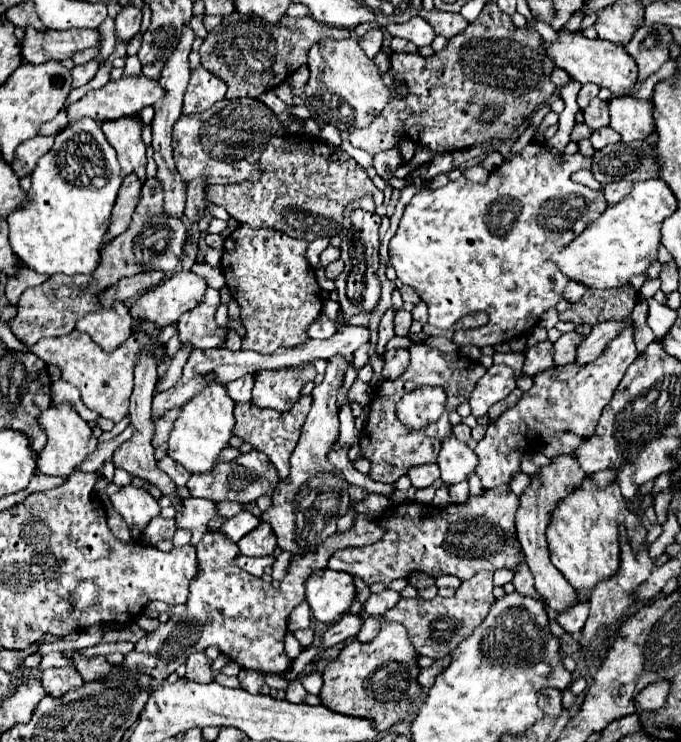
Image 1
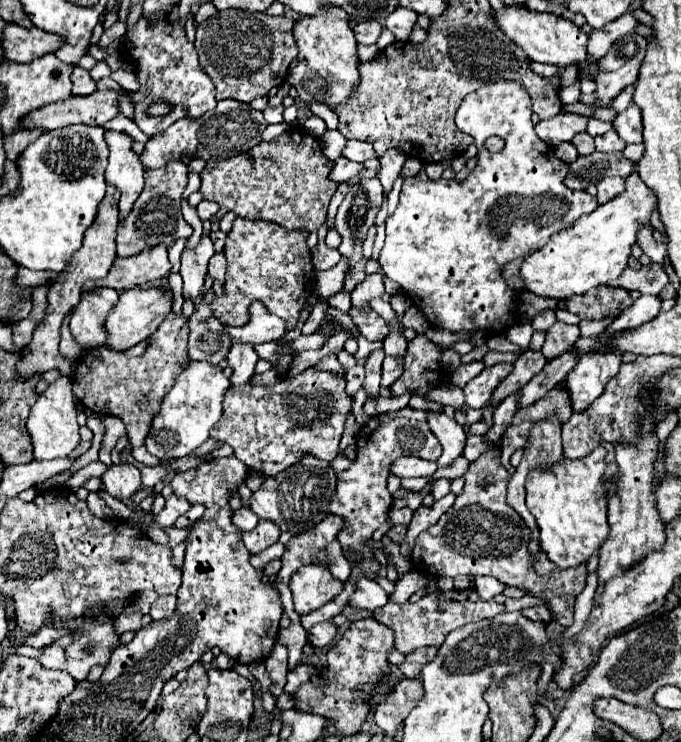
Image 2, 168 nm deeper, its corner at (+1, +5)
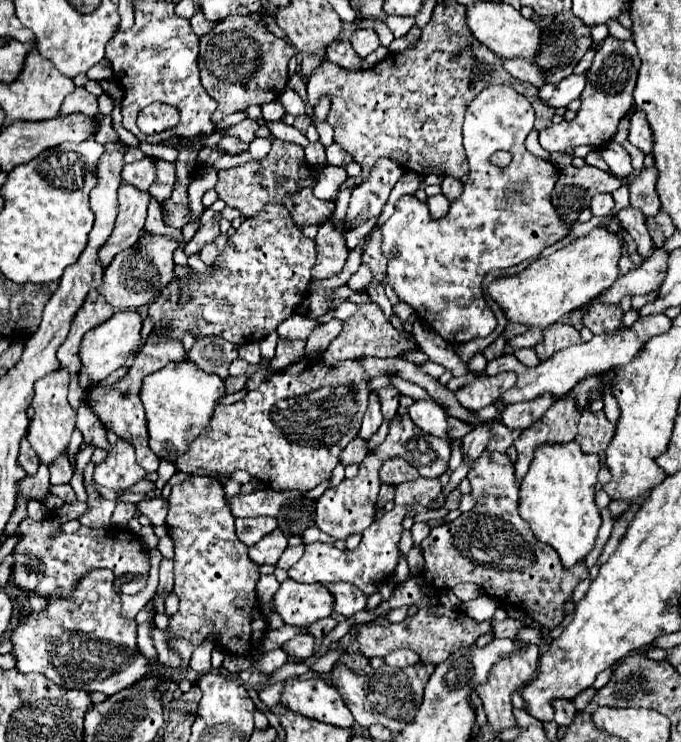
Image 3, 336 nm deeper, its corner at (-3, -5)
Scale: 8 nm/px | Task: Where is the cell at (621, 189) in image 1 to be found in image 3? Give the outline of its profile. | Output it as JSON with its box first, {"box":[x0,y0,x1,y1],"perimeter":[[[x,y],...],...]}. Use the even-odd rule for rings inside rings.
{"box":[590,193,614,217],"perimeter":[[[608,193],[596,195],[596,197],[592,199],[592,203],[590,203],[590,211],[592,211],[592,215],[596,215],[596,217],[604,217],[604,215],[608,215],[612,209],[614,209],[614,199],[612,199],[612,195],[608,195]]]}

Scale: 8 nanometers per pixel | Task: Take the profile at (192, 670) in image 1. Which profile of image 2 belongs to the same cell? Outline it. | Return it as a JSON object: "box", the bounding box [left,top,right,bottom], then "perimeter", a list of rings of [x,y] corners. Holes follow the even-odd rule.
{"box":[162,661,206,725],"perimeter":[[[196,661],[190,665],[188,677],[180,683],[180,687],[162,699],[162,709],[168,713],[186,713],[192,725],[196,725],[206,711],[206,681],[206,669],[200,661]]]}

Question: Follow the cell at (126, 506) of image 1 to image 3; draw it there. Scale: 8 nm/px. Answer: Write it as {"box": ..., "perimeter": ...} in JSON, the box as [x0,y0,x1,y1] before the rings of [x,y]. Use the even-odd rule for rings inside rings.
{"box":[94,439,146,491],"perimeter":[[[118,439],[108,451],[106,459],[94,469],[94,483],[98,487],[108,487],[114,491],[130,489],[136,481],[140,481],[146,471],[134,459],[134,447],[128,439]]]}

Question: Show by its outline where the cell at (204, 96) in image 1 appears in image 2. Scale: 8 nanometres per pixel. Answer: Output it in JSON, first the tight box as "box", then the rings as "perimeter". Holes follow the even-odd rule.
{"box":[122,17,216,137],"perimeter":[[[142,17],[122,37],[122,53],[138,59],[138,69],[136,69],[138,81],[140,81],[140,85],[148,85],[152,89],[152,93],[146,101],[136,103],[136,115],[134,115],[134,121],[148,137],[168,129],[174,121],[178,121],[182,117],[200,117],[206,111],[212,111],[216,107],[214,83],[202,71],[202,67],[198,63],[196,49],[186,39],[186,33],[182,31],[182,27],[178,23],[170,25],[168,19],[154,19],[150,25]],[[158,101],[166,101],[172,107],[170,113],[166,113],[162,117],[150,115],[148,109]]]}

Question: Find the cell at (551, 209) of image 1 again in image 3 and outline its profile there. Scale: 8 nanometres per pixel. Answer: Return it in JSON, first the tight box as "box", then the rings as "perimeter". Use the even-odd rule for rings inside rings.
{"box":[382,85,570,343],"perimeter":[[[508,85],[486,87],[470,103],[464,119],[464,149],[470,163],[470,177],[464,183],[462,197],[450,205],[446,217],[432,219],[426,203],[420,203],[414,195],[404,195],[396,201],[394,215],[382,225],[384,253],[390,255],[390,251],[398,251],[398,257],[388,261],[388,283],[394,287],[400,301],[408,303],[418,317],[446,341],[456,339],[454,343],[466,343],[476,337],[488,337],[496,329],[496,317],[488,309],[482,295],[484,275],[492,269],[512,267],[532,255],[540,255],[546,245],[556,243],[566,235],[566,231],[570,231],[550,203],[550,193],[558,181],[558,169],[526,149],[525,140],[532,127],[534,109],[526,97]],[[498,149],[512,155],[510,167],[500,169],[488,161],[488,157]]]}

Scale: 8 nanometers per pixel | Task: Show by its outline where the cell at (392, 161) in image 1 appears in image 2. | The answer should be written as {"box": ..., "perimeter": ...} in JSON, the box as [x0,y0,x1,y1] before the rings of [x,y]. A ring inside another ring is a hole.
{"box":[342,141,374,161],"perimeter":[[[348,141],[346,149],[342,151],[344,157],[348,157],[350,161],[368,161],[374,157],[374,147],[370,143],[362,143],[362,141]]]}

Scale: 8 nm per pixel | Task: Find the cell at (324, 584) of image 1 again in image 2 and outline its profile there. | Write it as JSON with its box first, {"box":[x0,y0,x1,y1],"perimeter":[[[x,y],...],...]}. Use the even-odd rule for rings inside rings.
{"box":[290,565,344,615],"perimeter":[[[304,565],[300,567],[292,579],[290,589],[294,595],[294,609],[298,615],[306,615],[310,611],[320,609],[328,601],[332,601],[338,593],[342,593],[344,583],[332,577],[328,567],[324,565]]]}

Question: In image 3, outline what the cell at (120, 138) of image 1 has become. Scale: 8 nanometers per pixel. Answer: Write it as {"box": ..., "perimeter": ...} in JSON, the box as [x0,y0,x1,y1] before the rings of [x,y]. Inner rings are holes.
{"box":[98,185,150,267],"perimeter":[[[120,185],[120,189],[118,189],[118,219],[116,219],[110,239],[98,251],[102,267],[108,267],[116,253],[132,247],[138,241],[144,221],[146,221],[148,201],[150,201],[148,193],[136,191],[130,185]]]}

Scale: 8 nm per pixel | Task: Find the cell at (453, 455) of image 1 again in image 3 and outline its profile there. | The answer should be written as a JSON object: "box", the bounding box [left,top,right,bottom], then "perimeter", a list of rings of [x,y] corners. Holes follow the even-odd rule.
{"box":[408,399,446,437],"perimeter":[[[416,399],[408,407],[408,415],[414,421],[416,427],[420,427],[424,433],[436,435],[436,437],[446,437],[446,415],[438,407],[438,403],[430,399]]]}

